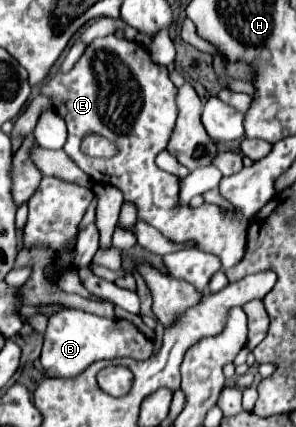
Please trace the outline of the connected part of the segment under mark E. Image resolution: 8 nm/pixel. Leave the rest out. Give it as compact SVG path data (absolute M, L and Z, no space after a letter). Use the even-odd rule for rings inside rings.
M118 35L94 39L86 45L70 73L56 73L40 85L40 95L52 99L56 113L68 125L64 151L92 181L120 189L124 203L134 203L138 221L156 227L172 241L194 239L198 249L214 253L222 261L222 267L228 269L244 257L248 221L240 211L224 211L218 205L182 205L178 197L178 177L158 169L154 163L156 155L164 151L176 121L174 93L176 89L168 77L168 69L152 63L144 45ZM90 133L114 141L118 153L106 161L90 161L90 157L80 151L80 141Z

